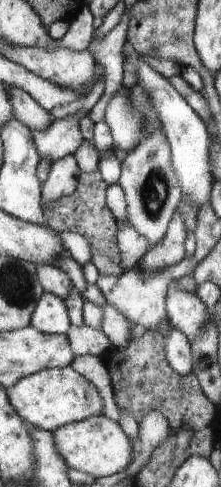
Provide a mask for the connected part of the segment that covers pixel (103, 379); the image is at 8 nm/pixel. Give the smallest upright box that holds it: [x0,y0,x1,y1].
[69,355,121,423]

